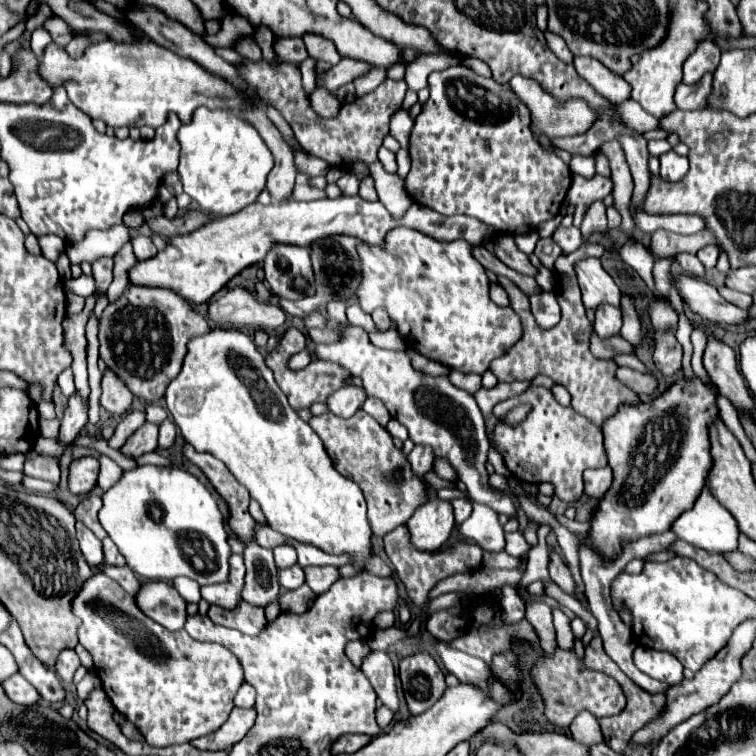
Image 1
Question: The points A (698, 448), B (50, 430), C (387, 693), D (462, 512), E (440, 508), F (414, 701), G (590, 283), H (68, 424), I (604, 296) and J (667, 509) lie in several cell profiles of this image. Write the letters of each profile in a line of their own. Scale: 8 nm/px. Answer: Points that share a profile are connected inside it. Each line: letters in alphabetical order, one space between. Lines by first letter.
A J
B
C
D
E
F
G I
H

